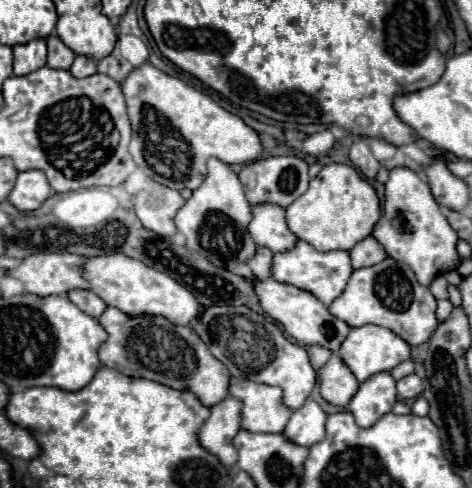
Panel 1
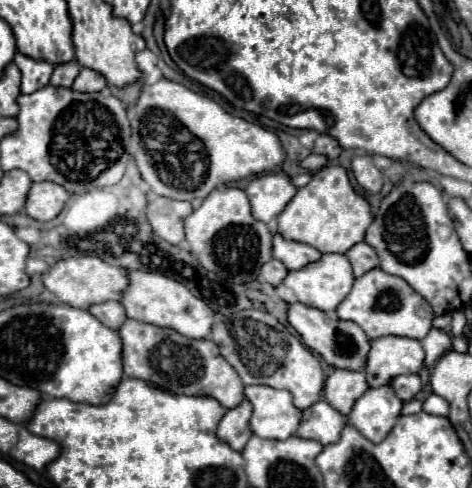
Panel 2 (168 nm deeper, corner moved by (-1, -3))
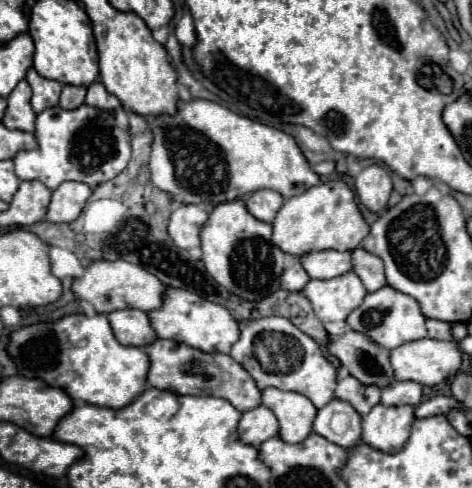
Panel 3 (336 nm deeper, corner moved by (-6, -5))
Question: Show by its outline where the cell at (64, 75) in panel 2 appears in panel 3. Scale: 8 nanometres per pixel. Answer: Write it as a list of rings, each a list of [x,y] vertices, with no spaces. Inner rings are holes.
[[[66,84],[62,88],[62,94],[60,94],[60,106],[64,110],[74,110],[74,106],[80,106],[84,102],[84,96],[86,96],[86,88],[84,86]]]

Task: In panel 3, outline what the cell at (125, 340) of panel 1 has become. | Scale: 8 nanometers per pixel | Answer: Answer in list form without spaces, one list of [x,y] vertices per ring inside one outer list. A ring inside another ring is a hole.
[[[154,340],[142,350],[150,358],[150,368],[146,376],[146,384],[158,390],[168,390],[174,394],[196,394],[196,396],[218,396],[228,400],[236,410],[246,412],[260,404],[260,390],[256,382],[250,378],[250,374],[230,358],[230,354],[208,354],[198,348],[192,348],[188,344],[180,344],[174,340]]]

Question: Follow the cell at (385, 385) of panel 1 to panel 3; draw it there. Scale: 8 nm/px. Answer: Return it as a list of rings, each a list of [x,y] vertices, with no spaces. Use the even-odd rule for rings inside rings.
[[[376,404],[366,416],[362,416],[362,440],[382,452],[400,450],[410,434],[414,420],[414,408]]]

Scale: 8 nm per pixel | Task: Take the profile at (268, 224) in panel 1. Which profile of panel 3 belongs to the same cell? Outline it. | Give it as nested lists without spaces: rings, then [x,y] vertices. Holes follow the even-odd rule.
[[[322,250],[322,252],[308,252],[296,258],[302,268],[308,272],[310,278],[334,278],[338,274],[346,274],[352,270],[350,252],[336,252],[336,250]]]

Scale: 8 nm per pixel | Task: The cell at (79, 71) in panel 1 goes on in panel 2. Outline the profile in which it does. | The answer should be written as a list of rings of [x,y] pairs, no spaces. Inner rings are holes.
[[[81,68],[79,76],[73,84],[75,92],[101,92],[103,88],[107,88],[107,80],[89,68]]]

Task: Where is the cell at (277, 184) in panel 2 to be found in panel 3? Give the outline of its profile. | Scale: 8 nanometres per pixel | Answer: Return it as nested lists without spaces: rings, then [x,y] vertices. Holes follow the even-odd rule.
[[[256,190],[246,198],[250,214],[262,222],[272,222],[284,204],[284,196],[276,190]]]

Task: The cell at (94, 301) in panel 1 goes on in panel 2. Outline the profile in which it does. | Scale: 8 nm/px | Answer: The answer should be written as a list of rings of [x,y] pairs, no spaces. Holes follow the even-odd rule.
[[[103,302],[103,304],[95,304],[89,308],[89,312],[107,328],[117,330],[121,328],[121,324],[127,320],[125,316],[125,308],[121,302]]]

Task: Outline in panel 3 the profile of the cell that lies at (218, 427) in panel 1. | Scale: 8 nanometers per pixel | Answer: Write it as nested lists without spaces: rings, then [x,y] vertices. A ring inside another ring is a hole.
[[[258,406],[244,412],[238,422],[240,440],[254,448],[258,448],[266,438],[272,438],[276,434],[278,434],[276,416],[266,406]]]

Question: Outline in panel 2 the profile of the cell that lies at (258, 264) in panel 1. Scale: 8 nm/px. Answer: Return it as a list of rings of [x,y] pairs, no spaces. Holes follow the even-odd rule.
[[[269,260],[269,262],[261,268],[261,278],[263,278],[265,282],[273,284],[273,286],[279,286],[279,284],[285,280],[287,272],[289,272],[289,270],[287,270],[279,260]]]

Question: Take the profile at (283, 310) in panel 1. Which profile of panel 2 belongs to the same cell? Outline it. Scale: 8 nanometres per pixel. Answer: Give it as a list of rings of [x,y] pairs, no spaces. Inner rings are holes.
[[[289,304],[289,312],[287,312],[289,324],[299,332],[299,336],[303,336],[303,342],[309,350],[321,354],[327,364],[335,366],[335,368],[345,368],[345,370],[363,370],[365,368],[365,360],[371,348],[371,340],[365,336],[365,332],[361,332],[361,328],[357,328],[357,324],[353,322],[343,322],[337,320],[337,316],[329,316],[317,308],[309,308],[305,304]]]

